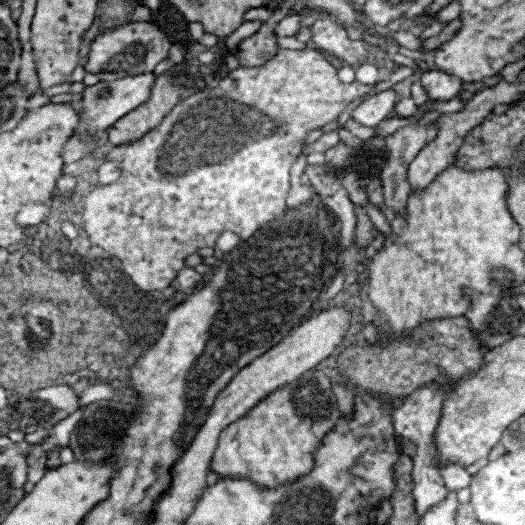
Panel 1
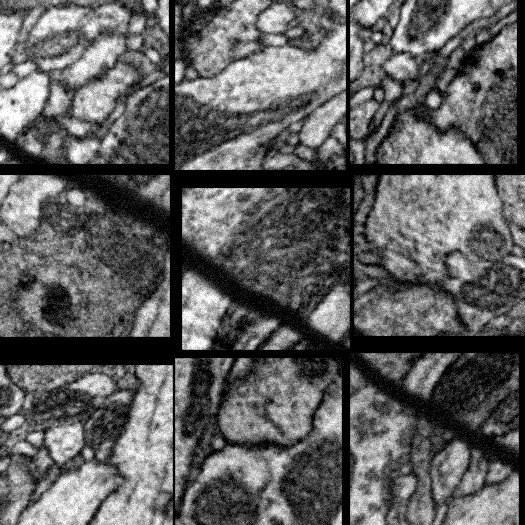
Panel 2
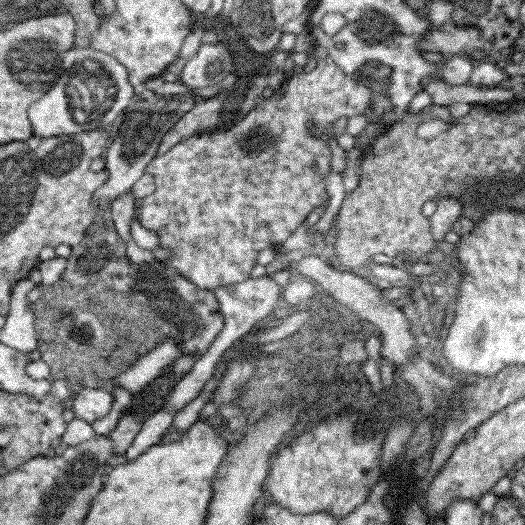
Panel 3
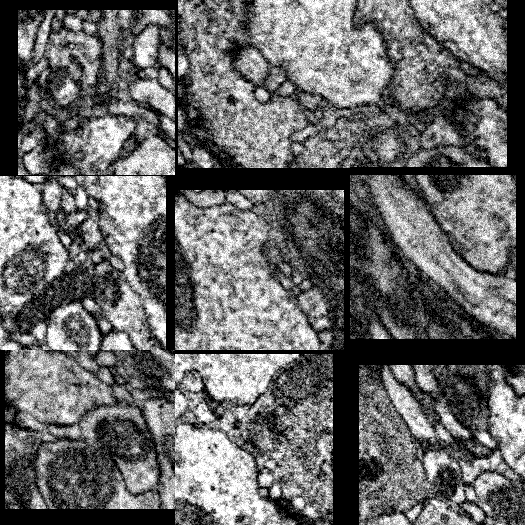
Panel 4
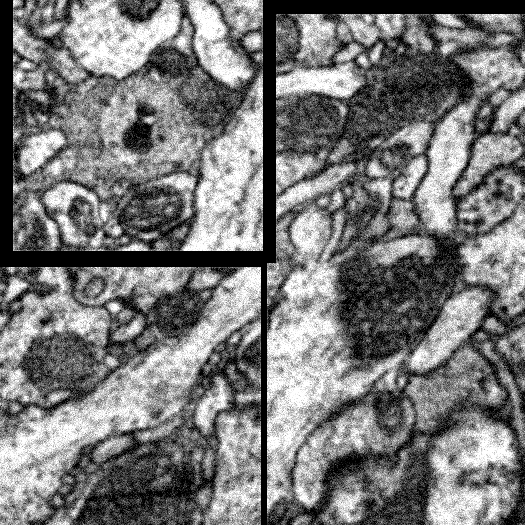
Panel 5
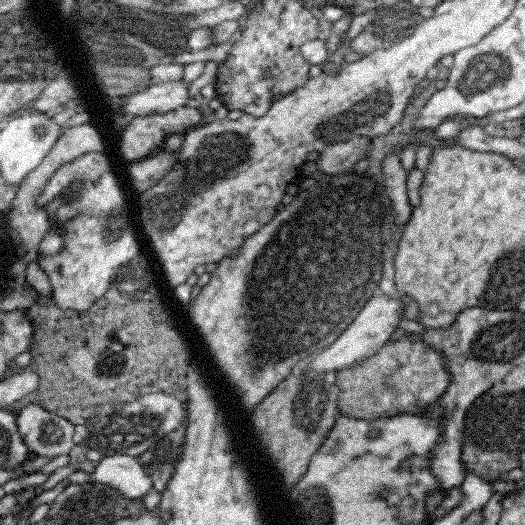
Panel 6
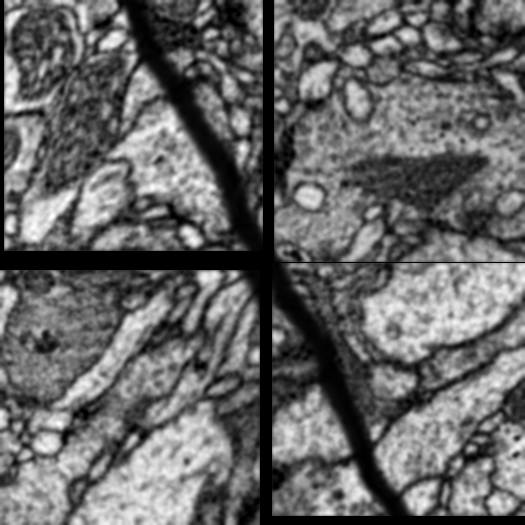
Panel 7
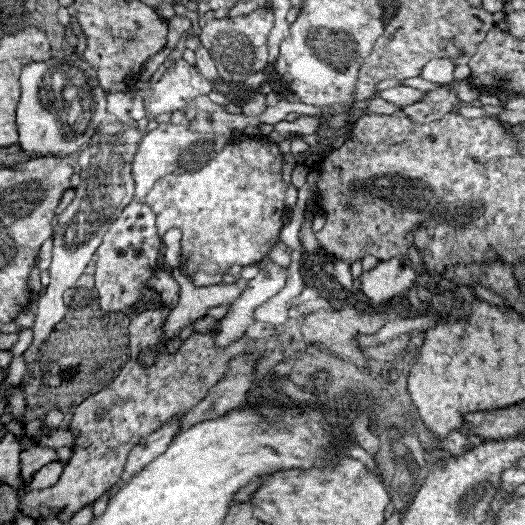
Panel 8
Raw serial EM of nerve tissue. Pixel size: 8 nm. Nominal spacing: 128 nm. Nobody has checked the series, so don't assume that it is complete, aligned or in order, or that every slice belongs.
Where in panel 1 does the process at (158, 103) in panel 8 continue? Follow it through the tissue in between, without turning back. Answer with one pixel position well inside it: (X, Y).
(136, 48)

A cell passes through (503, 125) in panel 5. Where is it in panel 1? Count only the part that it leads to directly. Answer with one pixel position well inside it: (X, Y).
(103, 104)

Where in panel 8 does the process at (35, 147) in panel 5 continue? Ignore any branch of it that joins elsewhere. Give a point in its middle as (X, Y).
(2, 454)

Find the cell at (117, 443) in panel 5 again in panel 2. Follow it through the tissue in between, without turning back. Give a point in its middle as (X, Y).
(318, 124)

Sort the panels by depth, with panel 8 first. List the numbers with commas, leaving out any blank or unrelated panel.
8, 7, 3, 4, 1, 2, 6, 5

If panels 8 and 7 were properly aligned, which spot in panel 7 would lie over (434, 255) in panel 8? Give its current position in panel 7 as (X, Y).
(404, 220)

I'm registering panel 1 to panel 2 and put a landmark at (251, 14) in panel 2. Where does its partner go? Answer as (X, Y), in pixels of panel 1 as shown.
(282, 19)

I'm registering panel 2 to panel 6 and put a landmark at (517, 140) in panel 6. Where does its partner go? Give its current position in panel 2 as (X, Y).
(458, 81)

